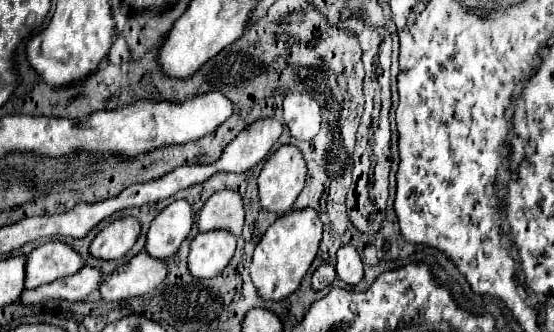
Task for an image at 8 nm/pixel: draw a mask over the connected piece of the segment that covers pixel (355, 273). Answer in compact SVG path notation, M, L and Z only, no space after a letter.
M345 244L339 248L335 270L337 270L337 276L347 286L357 286L363 280L363 262L351 244Z

